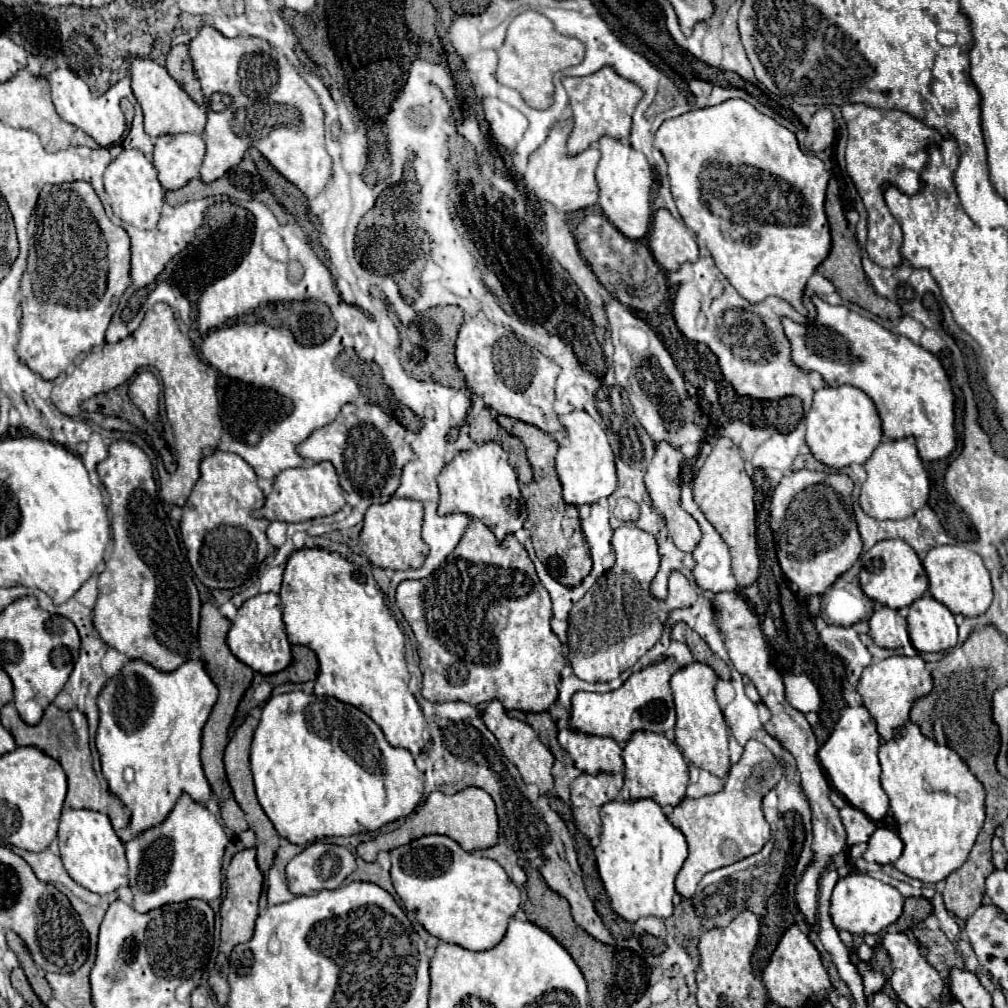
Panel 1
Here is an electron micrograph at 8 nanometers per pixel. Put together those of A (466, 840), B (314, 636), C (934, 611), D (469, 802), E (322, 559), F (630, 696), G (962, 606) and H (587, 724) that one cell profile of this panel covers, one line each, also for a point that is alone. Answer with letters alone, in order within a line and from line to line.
A D
B E
C
F H
G

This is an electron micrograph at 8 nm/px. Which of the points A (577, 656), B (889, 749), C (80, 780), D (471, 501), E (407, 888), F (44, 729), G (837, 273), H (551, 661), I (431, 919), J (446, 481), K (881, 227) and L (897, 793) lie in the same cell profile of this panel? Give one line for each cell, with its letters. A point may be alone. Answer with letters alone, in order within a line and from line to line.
A
B L
C F
D J
E I
G
H
K

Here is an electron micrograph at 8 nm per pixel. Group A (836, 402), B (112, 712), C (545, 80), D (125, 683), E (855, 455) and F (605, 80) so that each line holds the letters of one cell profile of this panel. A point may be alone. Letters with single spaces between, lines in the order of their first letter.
A E
B D
C
F

